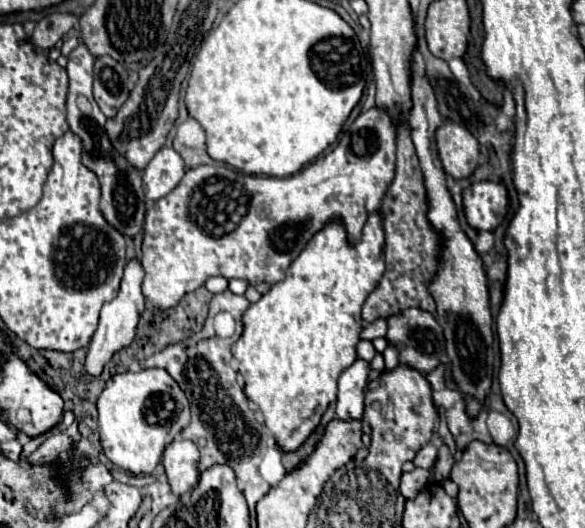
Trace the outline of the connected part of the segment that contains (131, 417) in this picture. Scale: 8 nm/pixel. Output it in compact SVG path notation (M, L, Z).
M162 368L114 374L98 398L98 432L106 458L132 474L150 474L164 448L190 424L190 408L176 380Z

